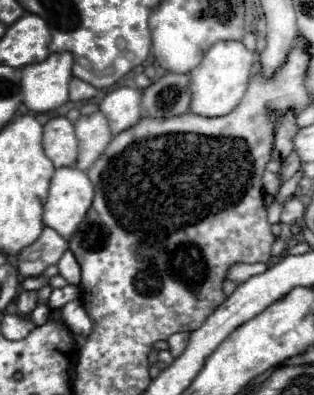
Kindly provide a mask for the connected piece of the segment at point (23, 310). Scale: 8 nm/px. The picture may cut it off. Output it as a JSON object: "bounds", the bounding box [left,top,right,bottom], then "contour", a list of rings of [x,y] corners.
{"bounds":[16,292,36,316],"contour":[[[20,292],[16,298],[16,308],[20,316],[28,316],[36,308],[36,292]]]}

